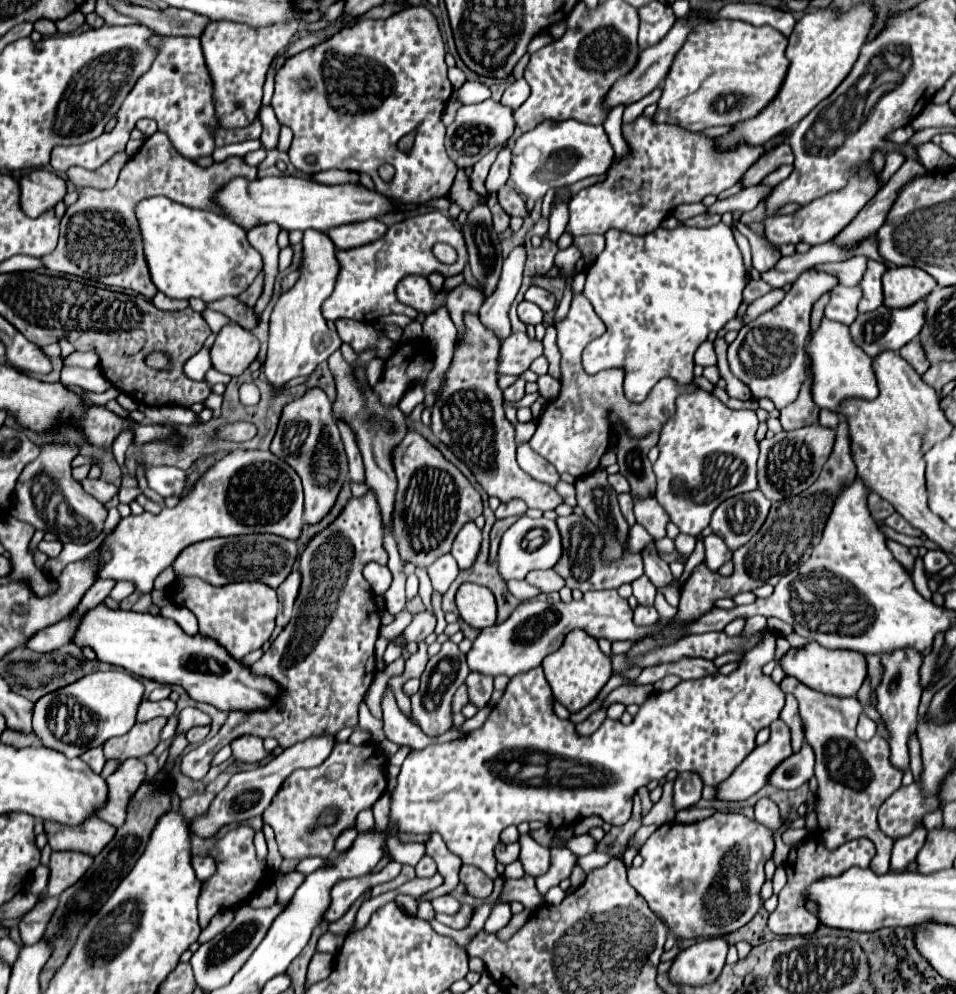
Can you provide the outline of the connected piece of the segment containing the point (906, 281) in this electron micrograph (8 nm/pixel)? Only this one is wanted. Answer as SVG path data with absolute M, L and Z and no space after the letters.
M889 268L883 274L883 306L909 308L935 286L937 282L919 268Z

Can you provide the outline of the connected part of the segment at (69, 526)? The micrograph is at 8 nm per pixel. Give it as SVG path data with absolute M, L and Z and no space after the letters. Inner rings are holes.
M63 446L57 450L59 450L57 454L51 454L55 452L55 448L49 448L47 460L43 460L43 454L41 454L39 460L25 466L13 492L11 514L17 520L31 524L37 530L59 536L61 542L85 544L101 534L103 522L107 518L107 508L99 504L93 496L89 496L83 490L81 482L77 482L71 476L71 460L77 454L77 450L69 446Z

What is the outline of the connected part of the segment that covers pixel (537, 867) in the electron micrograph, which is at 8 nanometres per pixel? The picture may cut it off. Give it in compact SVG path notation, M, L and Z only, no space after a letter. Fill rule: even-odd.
M521 834L519 836L519 846L521 846L519 860L525 868L525 874L535 878L549 868L549 850L543 848L541 844L537 844L531 838L531 834Z

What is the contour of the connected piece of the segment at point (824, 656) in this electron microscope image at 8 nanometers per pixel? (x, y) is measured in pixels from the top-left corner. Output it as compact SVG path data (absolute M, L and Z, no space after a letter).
M809 642L803 648L791 648L781 658L779 664L787 676L795 676L805 686L823 694L833 694L833 696L847 696L847 698L857 696L859 688L867 678L865 654L853 652L853 650L827 650L815 642Z

